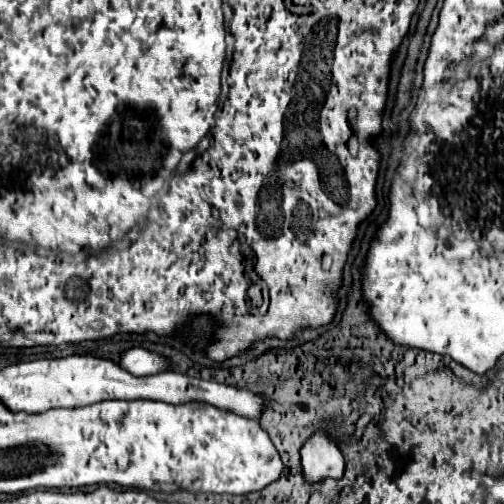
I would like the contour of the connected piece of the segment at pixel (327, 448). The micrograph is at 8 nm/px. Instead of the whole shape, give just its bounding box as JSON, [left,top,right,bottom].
[301,433,345,485]

